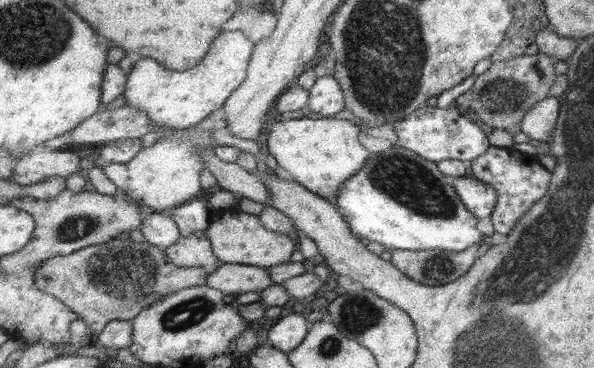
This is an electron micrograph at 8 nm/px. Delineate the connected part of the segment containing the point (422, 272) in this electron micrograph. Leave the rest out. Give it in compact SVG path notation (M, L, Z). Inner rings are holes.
M478 245L467 247L464 251L426 251L391 250L390 263L398 271L418 283L429 286L441 286L460 278L476 261Z

